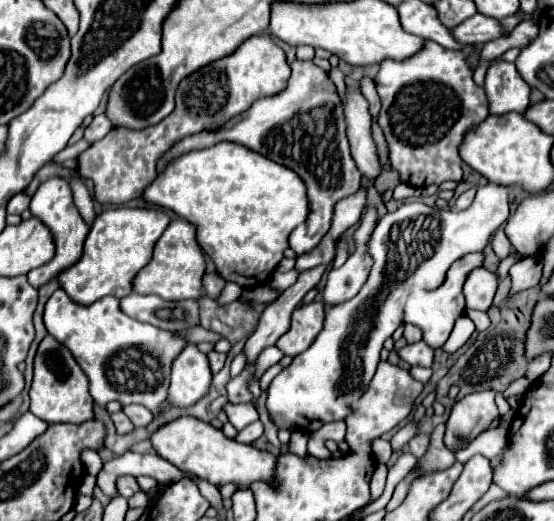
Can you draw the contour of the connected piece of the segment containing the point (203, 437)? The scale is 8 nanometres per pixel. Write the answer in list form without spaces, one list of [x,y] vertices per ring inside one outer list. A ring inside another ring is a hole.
[[[187,415],[165,423],[151,435],[149,441],[159,457],[167,459],[181,471],[189,471],[201,479],[207,479],[213,485],[225,485],[231,481],[237,487],[249,487],[253,481],[269,481],[275,475],[275,455],[259,451],[253,445],[227,439],[221,429],[215,429],[211,423],[205,423],[197,417]]]

